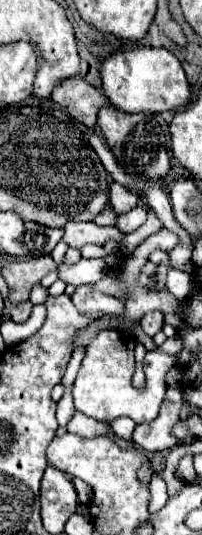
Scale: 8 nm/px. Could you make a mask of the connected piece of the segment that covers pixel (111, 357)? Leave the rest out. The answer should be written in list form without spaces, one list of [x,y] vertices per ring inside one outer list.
[[[118,330],[100,332],[99,336],[89,344],[85,358],[81,362],[81,368],[77,372],[77,378],[75,378],[75,386],[73,386],[73,400],[79,412],[87,414],[89,418],[95,418],[97,422],[109,424],[109,426],[121,416],[129,416],[135,422],[151,422],[157,418],[159,406],[167,390],[165,376],[167,376],[167,370],[177,362],[177,358],[161,350],[147,352],[147,358],[143,362],[143,368],[147,374],[147,386],[145,390],[139,392],[131,386],[131,376],[135,370],[133,346],[135,346],[135,338],[127,338]]]

